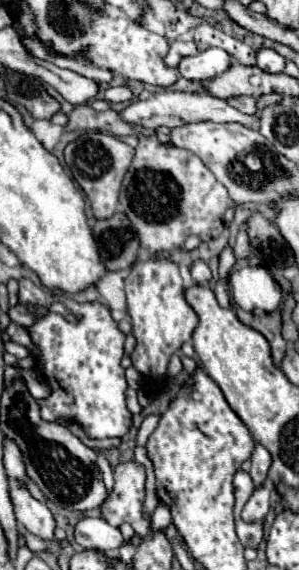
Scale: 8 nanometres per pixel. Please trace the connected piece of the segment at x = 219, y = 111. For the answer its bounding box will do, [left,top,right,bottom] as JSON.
[121,90,257,129]

